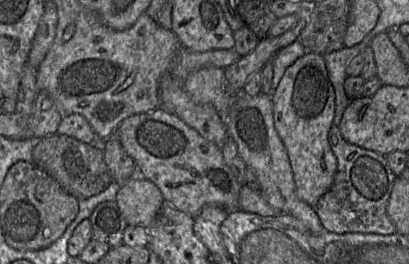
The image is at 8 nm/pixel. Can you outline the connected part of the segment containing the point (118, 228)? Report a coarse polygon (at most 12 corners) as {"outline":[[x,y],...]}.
{"outline":[[115,200],[97,205],[92,240],[123,243],[128,224]]}

